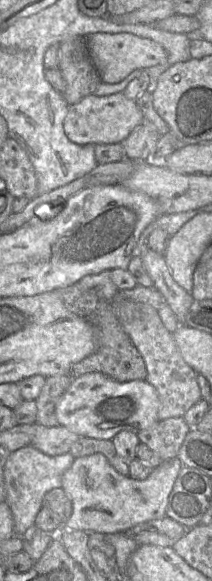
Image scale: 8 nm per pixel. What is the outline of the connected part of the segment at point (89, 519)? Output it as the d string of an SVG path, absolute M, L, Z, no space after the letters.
M100 453L75 458L71 467L62 475L61 488L72 502L72 514L62 529L102 534L126 533L140 523L166 517L168 497L182 466L176 457L163 461L146 479L135 480L118 473Z

